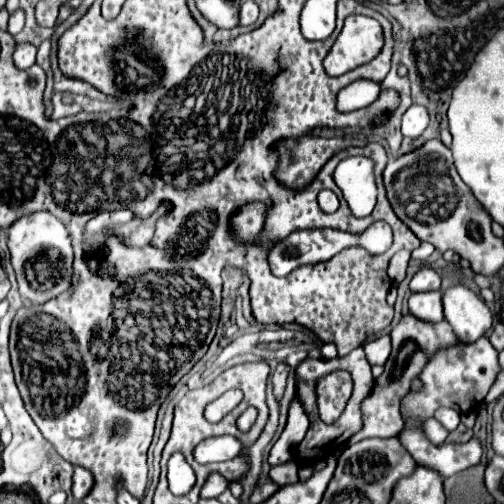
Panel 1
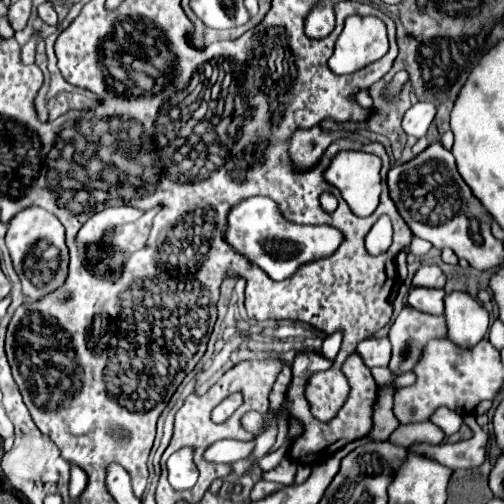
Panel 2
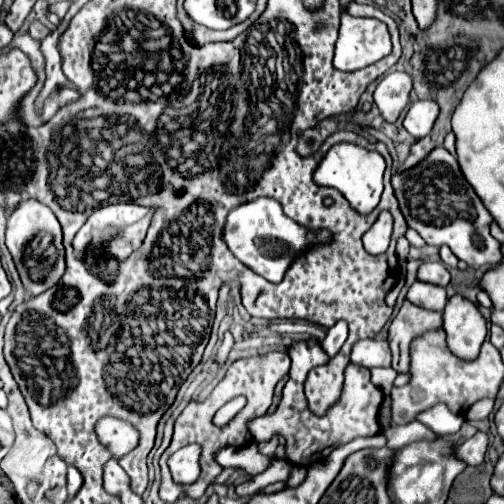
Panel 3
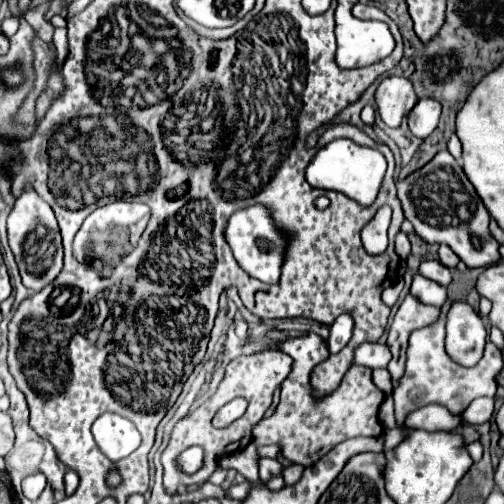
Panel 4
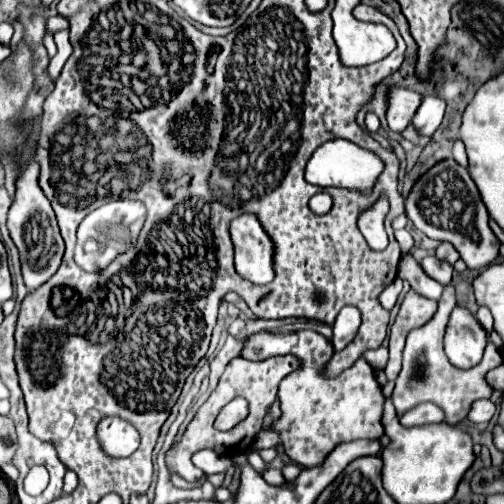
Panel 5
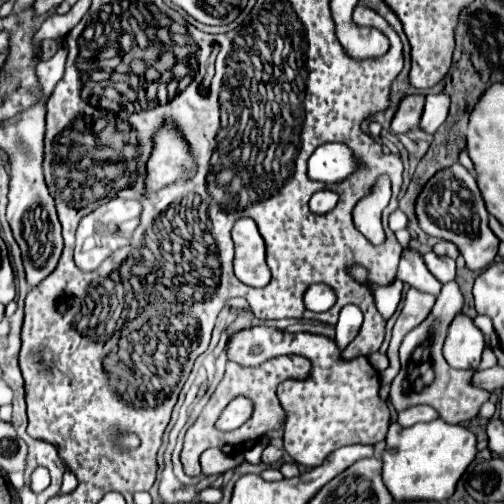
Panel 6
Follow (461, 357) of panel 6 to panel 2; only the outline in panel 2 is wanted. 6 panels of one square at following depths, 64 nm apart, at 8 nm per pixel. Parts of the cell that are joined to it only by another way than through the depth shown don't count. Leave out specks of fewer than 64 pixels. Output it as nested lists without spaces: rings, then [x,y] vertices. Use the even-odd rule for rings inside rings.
[[[452,292],[444,302],[448,340],[458,348],[474,348],[488,332],[488,312],[466,292]]]

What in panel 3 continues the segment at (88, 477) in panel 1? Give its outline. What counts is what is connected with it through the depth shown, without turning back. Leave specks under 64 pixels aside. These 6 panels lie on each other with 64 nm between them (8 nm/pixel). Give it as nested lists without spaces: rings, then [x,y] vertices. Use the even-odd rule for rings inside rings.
[[[69,466],[67,473],[68,498],[76,496],[76,492],[80,490],[80,486],[82,486],[82,476],[80,476],[80,472],[78,472],[74,466]]]

